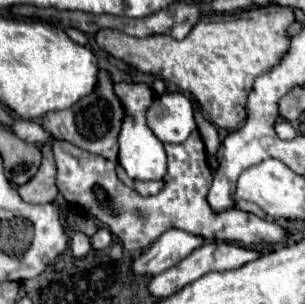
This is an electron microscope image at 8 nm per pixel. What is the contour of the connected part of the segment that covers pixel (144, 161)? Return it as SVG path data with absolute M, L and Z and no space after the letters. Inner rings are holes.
M117 82L113 88L125 110L125 120L121 122L121 132L119 132L119 164L133 180L163 178L167 172L167 154L163 150L163 142L157 140L157 136L147 126L147 110L155 98L151 86L143 82Z

